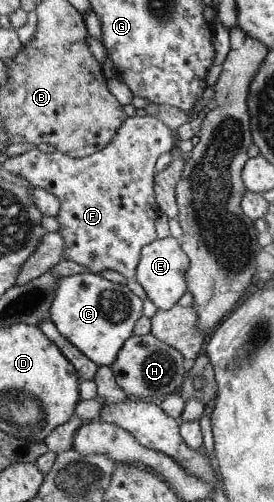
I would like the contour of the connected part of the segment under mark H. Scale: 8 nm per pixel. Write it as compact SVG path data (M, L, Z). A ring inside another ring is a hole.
M151 334L128 337L117 351L115 361L109 365L117 387L131 397L163 397L176 393L186 367L181 354L174 347L161 343Z

